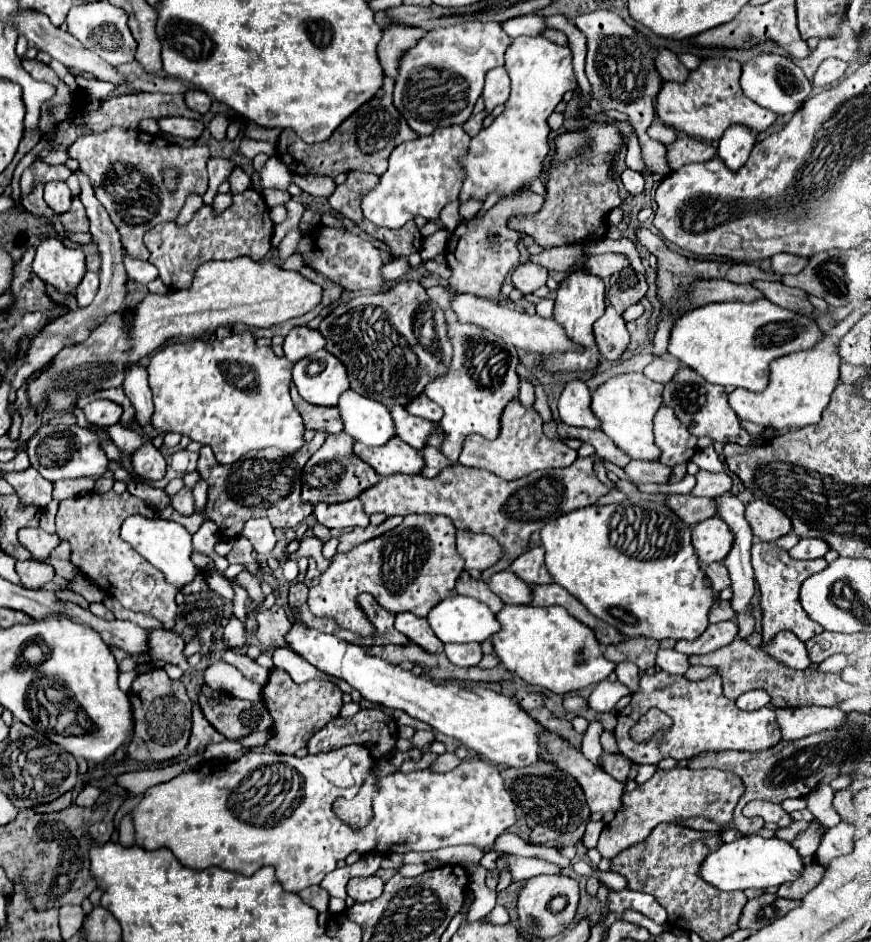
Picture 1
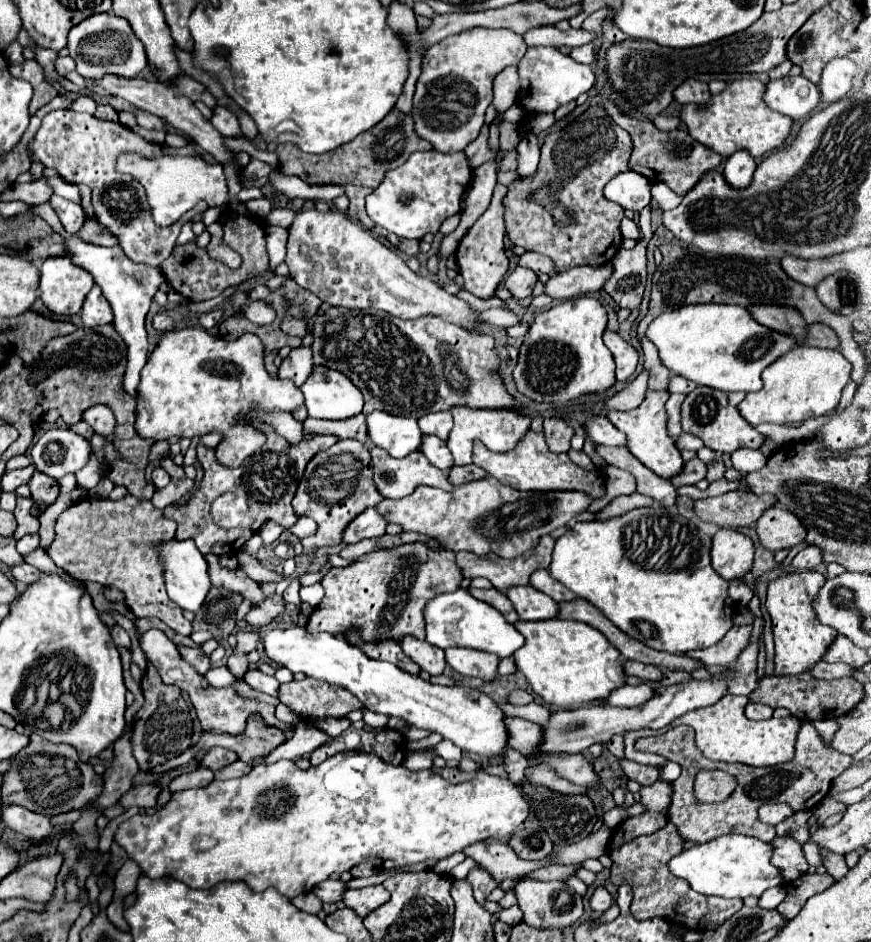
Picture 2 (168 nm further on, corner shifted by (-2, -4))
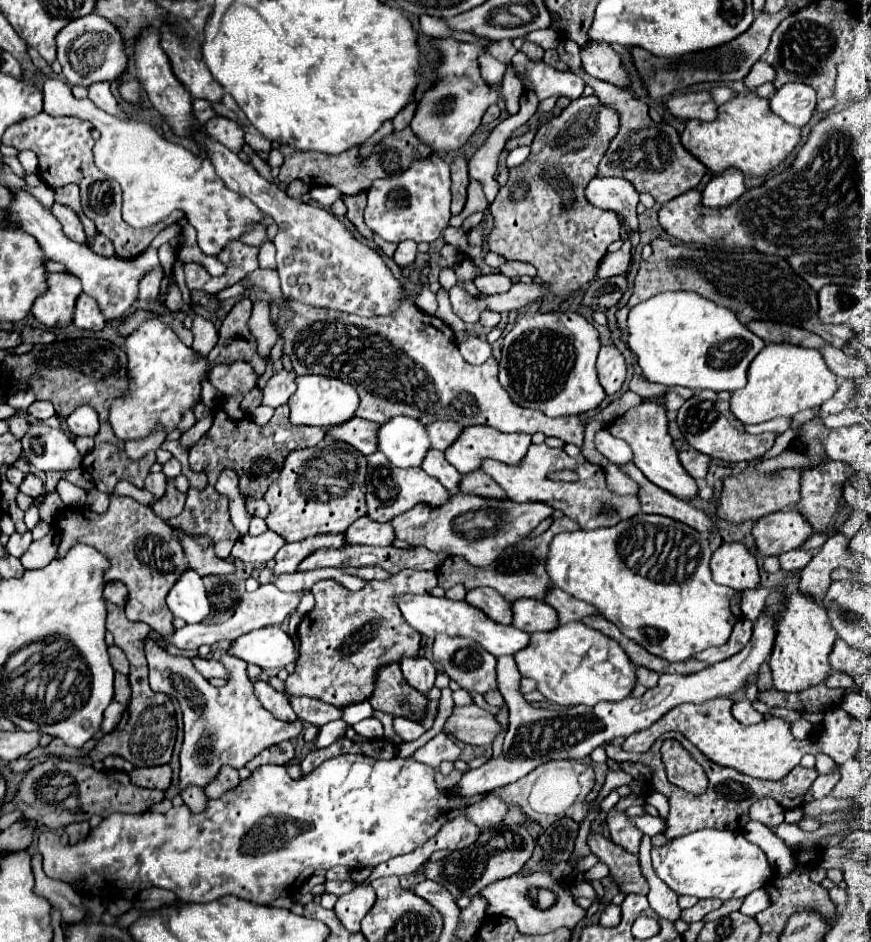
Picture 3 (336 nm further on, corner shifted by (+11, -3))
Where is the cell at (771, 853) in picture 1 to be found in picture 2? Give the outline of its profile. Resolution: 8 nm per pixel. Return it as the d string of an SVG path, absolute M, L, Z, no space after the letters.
M722 835L714 841L694 845L692 849L682 851L672 857L668 867L676 877L682 877L690 883L690 887L702 895L716 897L738 897L744 899L748 895L760 897L766 889L782 885L782 871L772 865L774 849L770 843L764 843L756 837L746 835Z

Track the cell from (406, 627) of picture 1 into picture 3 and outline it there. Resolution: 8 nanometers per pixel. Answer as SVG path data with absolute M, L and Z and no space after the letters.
M407 658L401 662L403 676L407 684L421 694L427 694L435 682L435 666L427 658Z

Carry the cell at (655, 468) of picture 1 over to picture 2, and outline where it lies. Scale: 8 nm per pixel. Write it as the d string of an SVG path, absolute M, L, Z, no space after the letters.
M694 457L692 461L684 463L682 471L678 475L674 475L672 479L668 479L668 481L674 487L680 487L680 485L696 485L700 479L704 479L704 475L706 475L706 465L698 457Z

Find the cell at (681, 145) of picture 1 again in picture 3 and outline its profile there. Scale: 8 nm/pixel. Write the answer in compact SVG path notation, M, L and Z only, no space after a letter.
M561 40L557 46L557 52L559 52L559 58L577 76L585 78L585 84L595 88L595 94L605 104L609 104L621 112L623 124L597 168L599 178L625 178L627 182L631 182L635 186L635 190L639 194L643 194L643 192L651 194L657 204L665 204L665 202L681 196L683 192L693 190L701 182L701 178L707 174L707 170L699 160L695 160L695 156L691 156L689 152L683 150L679 134L675 132L673 126L653 124L653 120L647 114L647 104L643 104L635 94L617 90L615 86L609 86L607 82L601 82L601 80L589 76L579 62L579 46L575 46L575 42Z

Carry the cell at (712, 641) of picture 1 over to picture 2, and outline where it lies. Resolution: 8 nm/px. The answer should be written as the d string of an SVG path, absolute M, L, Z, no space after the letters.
M750 625L746 627L732 627L720 643L698 649L698 651L688 651L686 655L692 659L698 659L704 665L734 665L734 659L738 657L738 651L746 647L746 639L750 637Z

